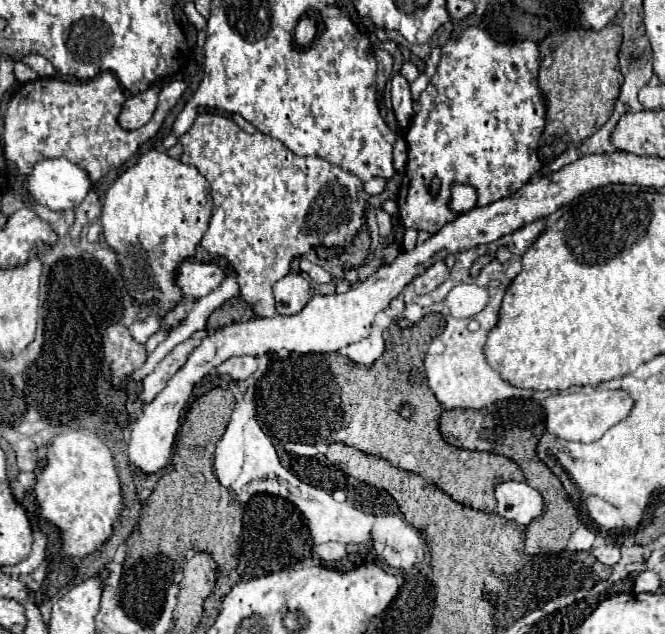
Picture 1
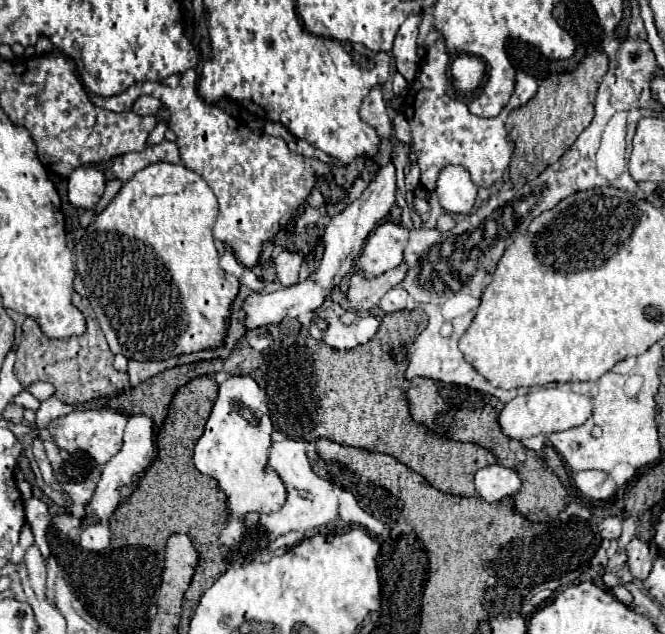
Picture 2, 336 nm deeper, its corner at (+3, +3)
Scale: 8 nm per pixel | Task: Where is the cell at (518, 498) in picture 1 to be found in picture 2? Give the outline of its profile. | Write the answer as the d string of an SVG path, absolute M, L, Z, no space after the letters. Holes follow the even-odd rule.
M489 465L475 473L475 489L487 503L497 503L505 497L517 495L521 489L521 479L513 469L503 465Z

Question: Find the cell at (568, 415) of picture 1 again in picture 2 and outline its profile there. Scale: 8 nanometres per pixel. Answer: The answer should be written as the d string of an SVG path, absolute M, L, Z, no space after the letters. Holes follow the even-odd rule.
M547 387L539 391L529 391L527 395L509 401L499 415L499 425L507 437L523 439L533 435L549 435L583 425L591 415L593 415L593 403L589 397L573 393L571 389Z

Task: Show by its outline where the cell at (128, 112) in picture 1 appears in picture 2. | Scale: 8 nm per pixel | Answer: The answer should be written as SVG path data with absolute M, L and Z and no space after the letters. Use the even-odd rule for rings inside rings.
M139 97L133 103L131 111L137 113L137 115L141 115L141 117L145 117L145 115L155 115L159 111L159 107L161 107L159 99L155 99L155 97Z

